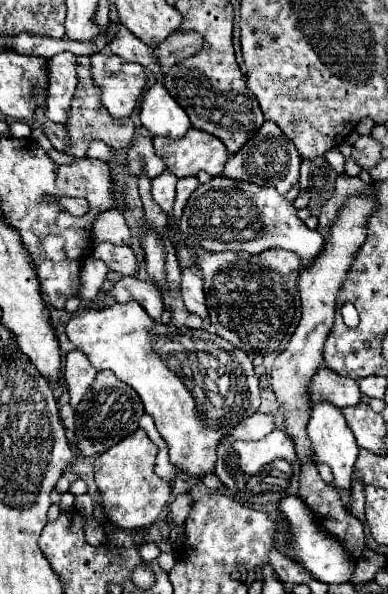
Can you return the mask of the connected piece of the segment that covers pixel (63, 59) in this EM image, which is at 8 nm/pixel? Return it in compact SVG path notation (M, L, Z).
M63 51L49 59L49 89L47 89L47 111L45 117L53 123L67 123L71 99L77 87L75 73L77 57Z

